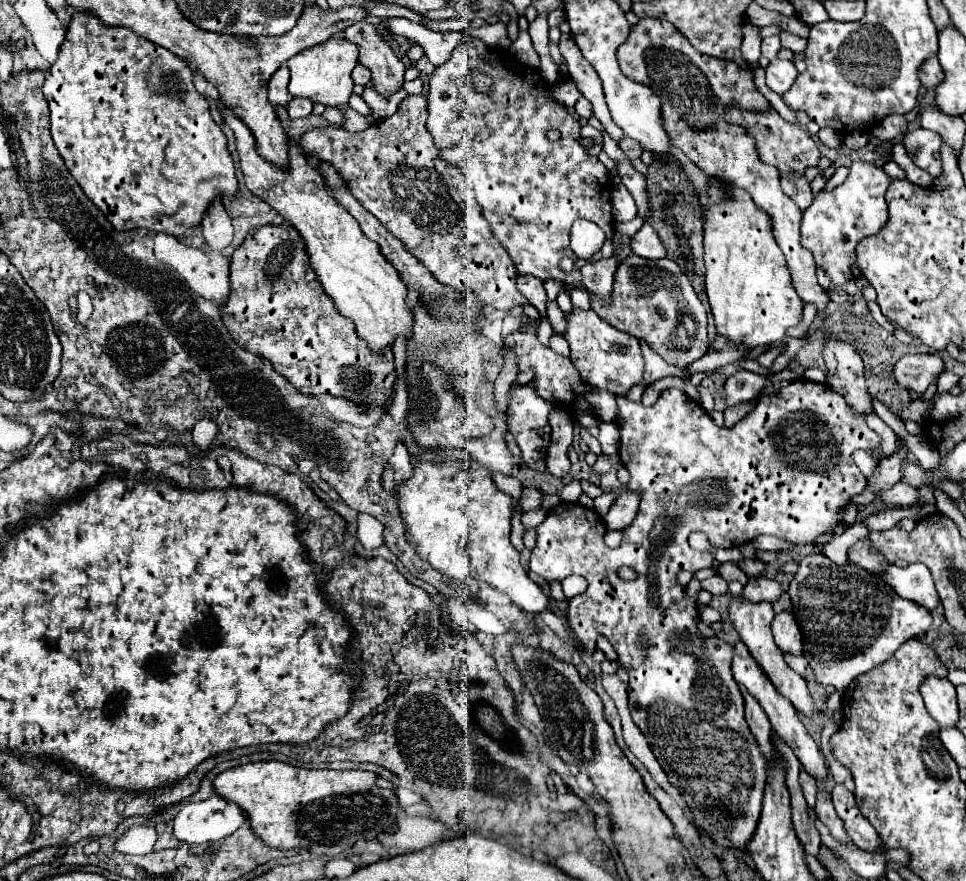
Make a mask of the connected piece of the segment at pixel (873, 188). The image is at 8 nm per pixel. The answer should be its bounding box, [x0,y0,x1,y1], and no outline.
[801,162,893,286]

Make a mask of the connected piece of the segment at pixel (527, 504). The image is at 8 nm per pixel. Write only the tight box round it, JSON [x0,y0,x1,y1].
[519,488,541,510]

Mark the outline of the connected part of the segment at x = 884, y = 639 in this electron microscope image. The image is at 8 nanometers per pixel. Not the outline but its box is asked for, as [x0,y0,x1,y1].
[789,554,931,688]

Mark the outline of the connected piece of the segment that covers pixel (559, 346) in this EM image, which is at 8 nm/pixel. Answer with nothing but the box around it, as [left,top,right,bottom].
[549,334,569,356]

